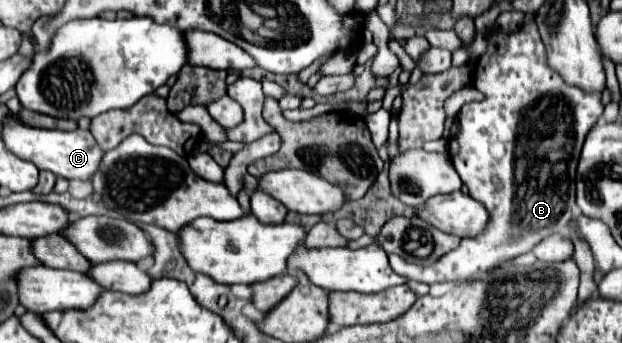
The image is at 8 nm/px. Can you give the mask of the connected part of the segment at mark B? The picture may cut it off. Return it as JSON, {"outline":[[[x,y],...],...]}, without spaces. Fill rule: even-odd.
{"outline":[[[535,21],[525,23],[519,31],[505,33],[491,29],[487,35],[487,51],[477,59],[473,87],[485,95],[483,101],[465,103],[457,115],[459,131],[449,139],[449,155],[461,177],[469,187],[469,195],[485,205],[491,213],[491,225],[473,239],[461,239],[459,249],[439,257],[431,265],[415,265],[399,255],[389,255],[389,265],[395,273],[411,277],[421,283],[465,283],[477,271],[485,273],[503,261],[531,251],[543,237],[559,233],[573,219],[575,207],[575,169],[587,131],[603,115],[601,93],[583,91],[569,85],[547,63],[547,51],[539,37]]]}

